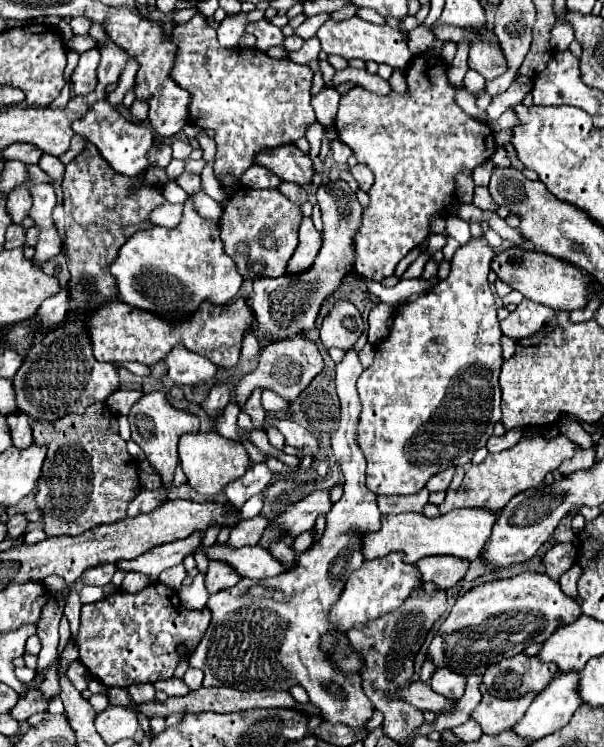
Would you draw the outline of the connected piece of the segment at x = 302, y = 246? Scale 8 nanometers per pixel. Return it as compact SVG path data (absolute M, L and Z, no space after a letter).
M303 218L299 228L299 246L289 260L287 274L301 274L307 268L311 268L315 256L319 254L319 248L321 248L321 234L315 230L311 218Z

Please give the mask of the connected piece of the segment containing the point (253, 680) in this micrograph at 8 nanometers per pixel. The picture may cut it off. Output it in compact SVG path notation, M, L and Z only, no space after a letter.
M349 348L335 368L341 420L339 430L331 438L333 454L345 476L345 492L327 514L325 540L303 552L293 572L263 580L241 578L233 588L213 594L207 604L211 624L189 658L193 668L203 670L205 688L289 690L293 684L299 684L307 690L311 702L325 712L325 720L333 724L341 722L357 730L365 730L365 722L373 716L373 704L369 704L369 698L363 694L361 676L357 672L345 674L331 666L327 650L321 648L321 638L325 634L337 634L335 624L329 622L329 610L337 602L337 596L341 596L351 572L363 564L361 548L357 548L357 540L345 536L345 528L365 528L371 532L381 528L381 512L375 494L365 486L365 458L355 440L357 412L361 408L355 384L361 372L359 356L355 348Z

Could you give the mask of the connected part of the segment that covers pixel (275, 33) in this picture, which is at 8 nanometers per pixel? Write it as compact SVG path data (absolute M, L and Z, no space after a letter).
M259 20L259 22L247 24L247 26L245 26L245 32L253 34L253 36L257 38L257 44L255 44L255 46L257 46L259 50L263 50L263 52L267 52L271 46L281 46L283 40L285 40L281 28L269 24L267 20Z

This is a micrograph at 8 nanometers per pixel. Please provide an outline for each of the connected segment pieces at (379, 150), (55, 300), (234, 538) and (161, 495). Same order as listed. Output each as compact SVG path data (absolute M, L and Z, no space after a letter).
M419 54L409 64L405 74L409 84L407 94L391 92L389 96L377 96L363 88L353 88L339 102L339 112L335 118L335 128L339 140L343 140L355 154L355 158L369 166L375 174L371 186L369 204L363 208L361 226L353 236L357 274L381 282L393 276L397 262L413 248L417 248L429 234L429 222L435 212L447 212L455 202L455 174L461 170L475 170L479 164L491 158L495 152L493 132L487 124L467 116L455 104L455 88L447 80L447 64L431 54Z
M63 286L55 296L47 298L41 308L37 310L37 318L41 318L43 324L57 324L63 320L63 316L69 310L69 288Z
M255 516L251 520L243 520L231 530L231 536L229 536L227 544L231 548L257 544L257 540L261 538L261 532L267 528L267 524L269 524L269 520L265 516Z
M143 490L143 492L129 504L127 516L137 516L137 514L151 512L151 510L155 510L165 498L167 498L167 492L163 492L163 490Z

